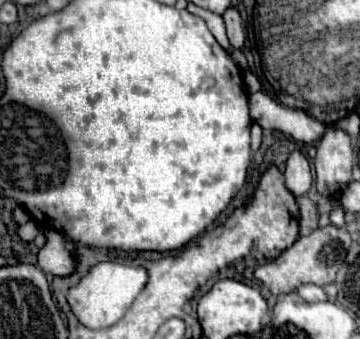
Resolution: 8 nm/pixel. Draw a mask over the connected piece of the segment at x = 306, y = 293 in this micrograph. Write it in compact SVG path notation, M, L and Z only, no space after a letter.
M304 284L304 286L300 286L296 292L298 292L306 302L322 302L322 300L326 300L324 290L318 288L318 286L314 286L314 284Z

